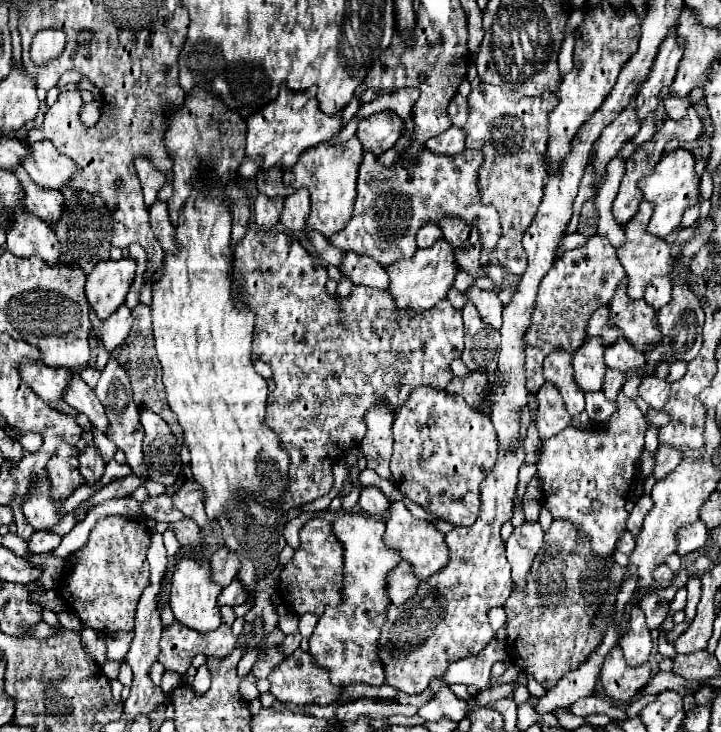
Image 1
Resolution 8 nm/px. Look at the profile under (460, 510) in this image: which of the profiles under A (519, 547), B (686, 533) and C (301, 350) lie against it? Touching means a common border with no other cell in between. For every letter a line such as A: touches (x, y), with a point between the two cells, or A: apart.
A: apart
B: apart
C: touches (415, 388)

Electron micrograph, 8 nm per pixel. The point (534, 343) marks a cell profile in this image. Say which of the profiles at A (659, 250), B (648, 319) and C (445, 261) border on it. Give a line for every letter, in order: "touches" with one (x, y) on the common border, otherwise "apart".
A: touches (621, 264)
B: touches (615, 290)
C: apart

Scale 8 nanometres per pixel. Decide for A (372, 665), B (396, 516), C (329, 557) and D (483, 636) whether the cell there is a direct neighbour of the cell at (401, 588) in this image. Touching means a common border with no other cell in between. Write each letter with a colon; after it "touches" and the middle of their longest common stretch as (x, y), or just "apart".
A: touches (386, 582)
B: touches (412, 569)
C: apart
D: touches (407, 599)

